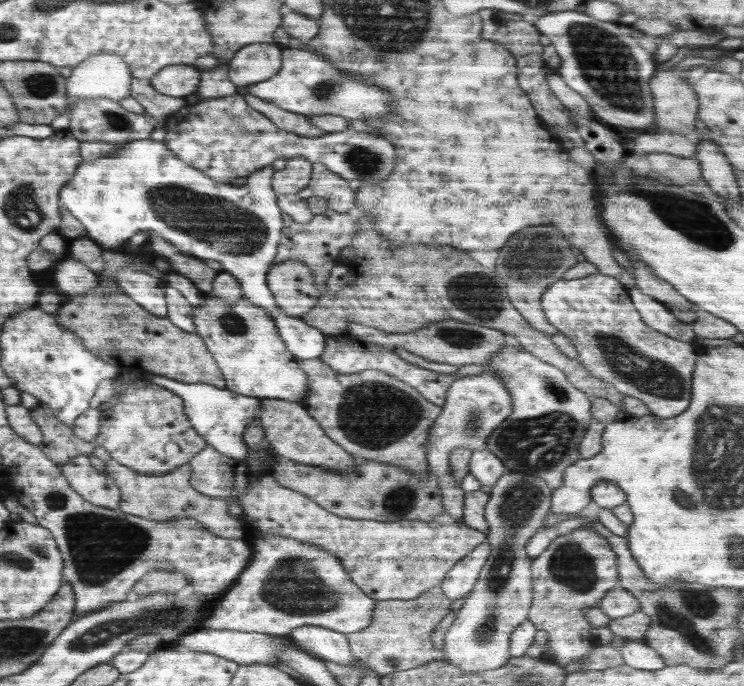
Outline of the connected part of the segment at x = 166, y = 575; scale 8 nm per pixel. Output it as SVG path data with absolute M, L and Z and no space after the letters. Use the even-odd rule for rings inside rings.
M154 572L144 575L131 590L132 597L144 597L148 593L166 591L166 594L177 594L189 589L188 577L176 572Z

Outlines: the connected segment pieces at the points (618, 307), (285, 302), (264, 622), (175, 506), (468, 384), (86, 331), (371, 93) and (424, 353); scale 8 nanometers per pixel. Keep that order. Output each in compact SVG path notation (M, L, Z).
M597 273L575 280L558 280L544 291L541 308L546 321L568 336L578 350L577 362L596 379L606 382L625 396L638 398L651 414L665 420L684 412L692 396L692 378L697 354L692 342L674 340L665 333L650 328L634 309L628 288L616 278Z
M286 260L270 268L266 285L272 292L281 314L301 318L311 312L320 299L320 290L314 282L314 274L294 260Z
M262 534L261 538L254 539L249 544L252 547L250 564L226 592L207 606L206 616L199 625L201 628L257 632L274 636L289 635L302 625L314 625L348 635L372 624L377 601L366 596L366 593L350 580L340 558L336 558L334 554L304 542L296 542L286 536Z
M112 457L105 461L106 472L110 475L121 494L121 500L117 509L123 514L136 516L156 523L166 523L177 519L193 519L202 524L206 530L210 530L214 536L228 539L243 539L245 522L232 518L228 514L228 502L222 498L206 496L206 494L194 490L190 484L190 466L188 463L174 468L166 474L150 475L136 472Z
M483 370L479 376L470 376L453 383L446 392L446 402L442 406L442 412L430 428L428 452L428 466L431 472L438 478L435 484L442 494L442 506L444 514L450 521L461 521L463 517L463 504L465 492L458 485L454 475L450 473L450 452L458 447L468 447L470 451L486 448L486 439L492 431L504 422L512 412L512 398L503 383L489 371Z
M95 279L95 285L93 288L90 288L90 292L86 292L86 296L83 296L82 299L73 299L72 301L67 301L64 303L58 313L56 314L58 319L58 324L62 326L62 328L68 328L74 332L74 336L78 336L80 340L82 340L82 344L86 346L86 350L92 352L96 356L100 357L104 361L112 362L118 368L120 368L121 373L127 373L130 370L139 370L142 373L152 373L152 374L160 374L161 376L169 377L173 380L181 381L185 384L210 384L214 387L218 388L226 388L225 379L223 375L220 373L220 370L214 360L213 356L210 354L210 351L206 348L202 337L198 335L196 332L191 333L185 330L182 330L180 327L172 324L170 319L167 317L158 317L152 315L150 312L142 309L138 304L134 303L134 300L131 300L128 295L124 294L124 292L114 292L114 294L108 294L108 292L104 292L104 288L99 284L96 284L97 280Z
M294 44L281 49L281 55L282 66L277 74L268 80L248 85L248 94L299 115L334 115L351 121L366 120L388 112L390 96L386 92L374 88L370 82L366 84L364 78L344 74L324 56L308 52L307 47Z
M454 320L432 321L420 329L407 333L389 333L376 327L372 328L365 324L356 323L348 324L347 330L358 339L366 340L367 343L378 344L388 349L404 348L416 356L426 358L426 360L444 363L451 369L466 366L466 364L483 365L496 351L506 345L503 332L483 327L480 324L468 324Z

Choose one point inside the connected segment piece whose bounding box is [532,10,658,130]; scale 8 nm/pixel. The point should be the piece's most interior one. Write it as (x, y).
(600, 62)

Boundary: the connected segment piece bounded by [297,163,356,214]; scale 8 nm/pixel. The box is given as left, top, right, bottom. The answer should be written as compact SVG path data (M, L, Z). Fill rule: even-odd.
M314 163L310 182L304 189L298 191L298 196L307 199L319 196L326 200L326 206L330 211L346 214L354 212L356 200L356 188L340 175L328 170L322 163Z

